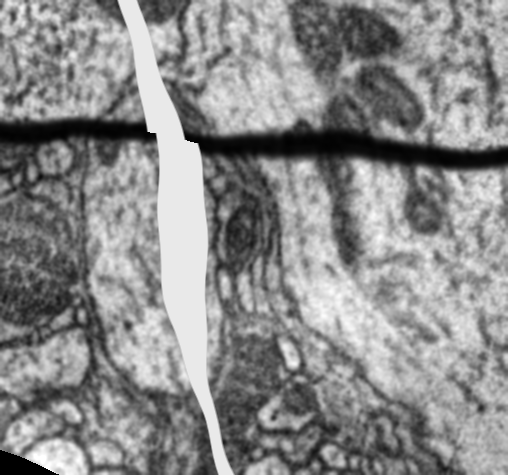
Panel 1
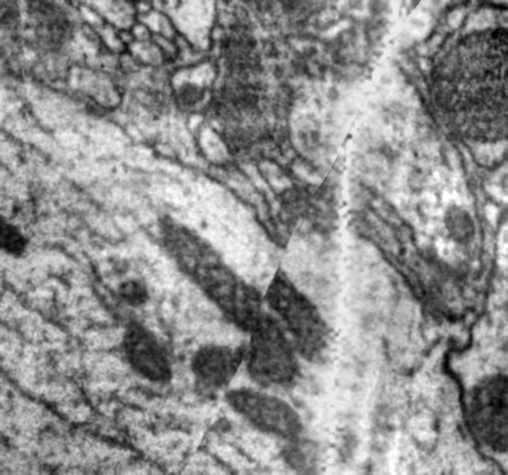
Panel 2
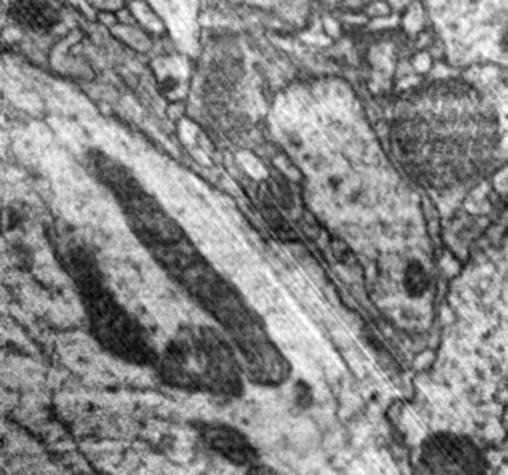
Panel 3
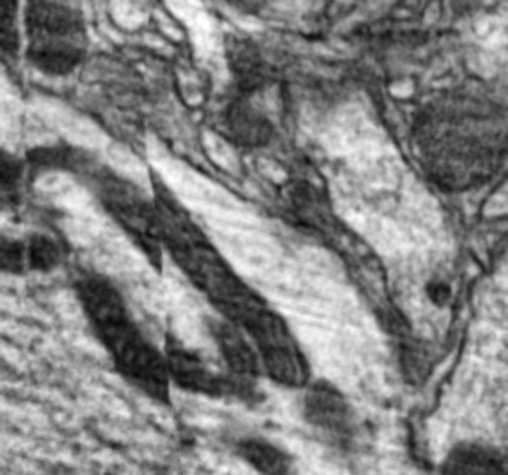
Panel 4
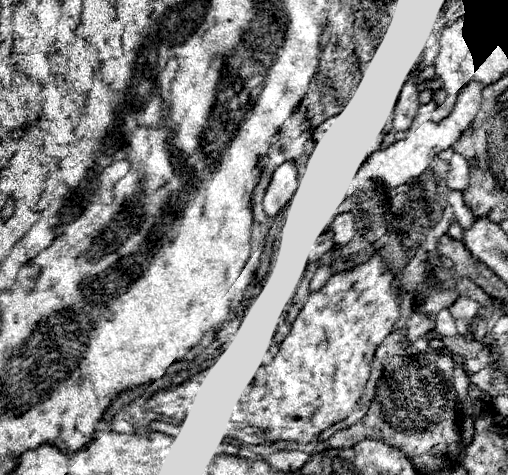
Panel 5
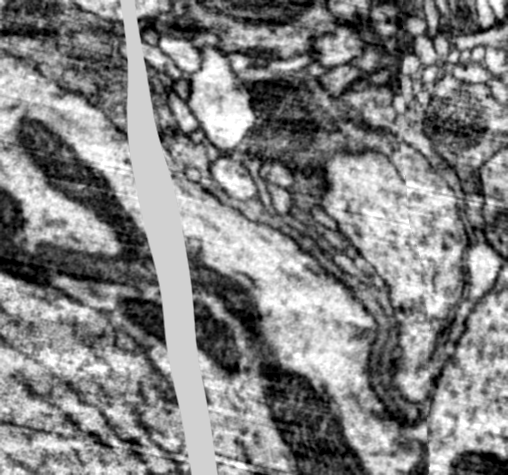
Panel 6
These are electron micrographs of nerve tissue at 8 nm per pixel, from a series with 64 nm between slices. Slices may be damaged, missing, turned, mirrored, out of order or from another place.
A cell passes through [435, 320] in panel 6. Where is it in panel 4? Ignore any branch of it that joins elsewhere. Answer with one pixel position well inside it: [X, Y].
[371, 190]

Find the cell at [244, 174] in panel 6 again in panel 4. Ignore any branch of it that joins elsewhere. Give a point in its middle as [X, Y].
[222, 153]

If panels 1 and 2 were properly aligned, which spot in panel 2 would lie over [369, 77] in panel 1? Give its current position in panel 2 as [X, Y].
[277, 416]

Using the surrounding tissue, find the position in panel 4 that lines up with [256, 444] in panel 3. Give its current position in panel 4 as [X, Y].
[278, 448]

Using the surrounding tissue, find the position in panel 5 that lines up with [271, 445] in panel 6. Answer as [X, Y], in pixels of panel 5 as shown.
[25, 313]

